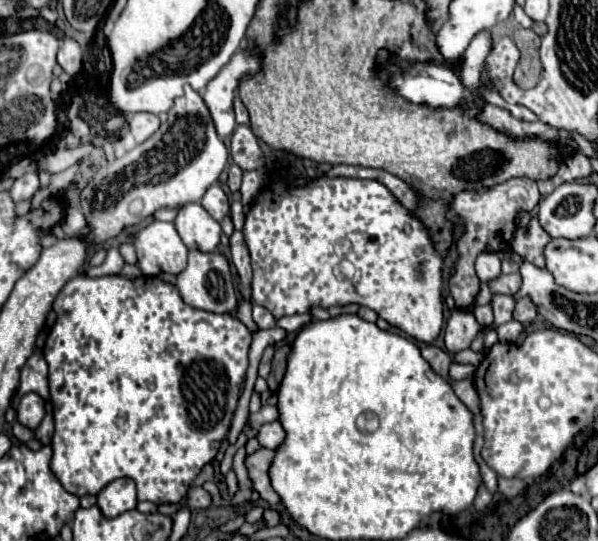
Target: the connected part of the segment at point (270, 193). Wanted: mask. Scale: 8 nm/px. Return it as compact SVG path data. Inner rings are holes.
M274 151L274 155L288 160L290 162L290 169L286 171L286 175L276 175L272 173L269 176L268 182L262 187L262 191L254 197L252 205L250 205L250 211L246 213L246 223L244 223L244 239L246 239L246 245L250 249L250 255L252 255L252 271L254 271L254 277L252 277L252 303L256 305L262 305L266 307L276 319L282 317L282 315L294 315L294 313L306 313L312 305L322 305L322 307L332 307L332 305L350 305L350 303L356 303L356 305L366 305L370 309L374 309L382 319L386 319L390 325L402 329L404 333L408 333L410 337L422 341L422 343L432 343L438 335L440 335L440 327L444 323L444 313L442 313L442 255L438 253L438 249L434 247L434 239L430 239L430 229L428 227L422 227L422 221L412 213L408 211L406 207L402 207L398 203L398 199L394 199L394 195L390 193L388 187L384 187L380 181L374 181L374 179L342 179L342 177L328 177L328 175L322 175L322 177L316 177L316 179L310 179L306 175L306 167L304 167L303 160L296 158L292 153L288 151ZM295 175L307 179L308 182L304 185L292 185L290 183L290 177ZM342 259L348 259L356 271L354 271L354 277L352 279L336 279L334 275L334 267L342 261Z

